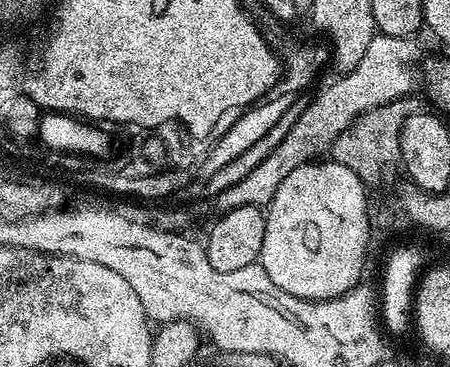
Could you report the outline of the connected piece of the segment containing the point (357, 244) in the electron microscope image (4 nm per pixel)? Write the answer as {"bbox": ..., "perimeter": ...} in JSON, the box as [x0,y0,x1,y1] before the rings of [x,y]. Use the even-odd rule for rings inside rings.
{"bbox":[260,160,372,302],"perimeter":[[[333,160],[306,162],[296,172],[292,172],[276,196],[272,196],[265,211],[266,227],[260,265],[268,272],[268,280],[276,288],[284,288],[297,298],[308,298],[322,302],[326,298],[341,298],[363,277],[362,265],[366,262],[366,249],[370,246],[372,229],[370,226],[371,207],[366,207],[368,186],[356,172]]]}

